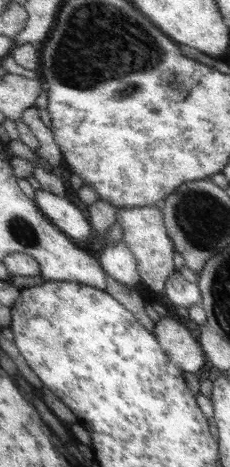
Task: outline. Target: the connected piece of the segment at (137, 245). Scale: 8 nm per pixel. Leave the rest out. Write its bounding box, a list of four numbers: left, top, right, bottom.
[116,205,178,292]

